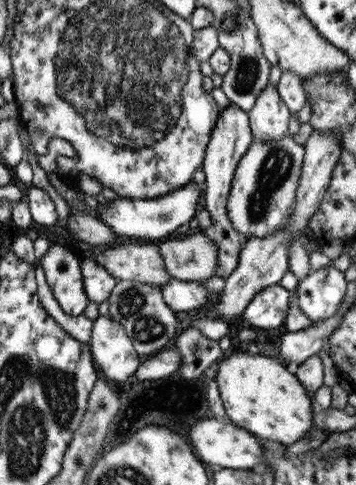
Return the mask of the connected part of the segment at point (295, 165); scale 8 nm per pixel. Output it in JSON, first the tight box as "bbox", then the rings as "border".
{"bbox":[225,135,304,240],"border":[[[285,135],[269,142],[252,141],[237,161],[226,196],[225,210],[231,228],[245,240],[275,235],[286,227],[292,215],[303,155],[304,145],[295,143],[291,136]]]}

